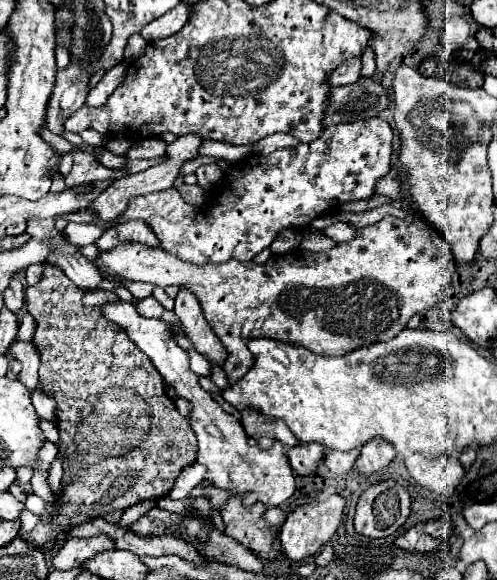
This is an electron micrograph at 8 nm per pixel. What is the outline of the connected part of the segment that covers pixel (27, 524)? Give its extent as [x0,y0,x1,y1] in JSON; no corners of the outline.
[18,508,39,537]

